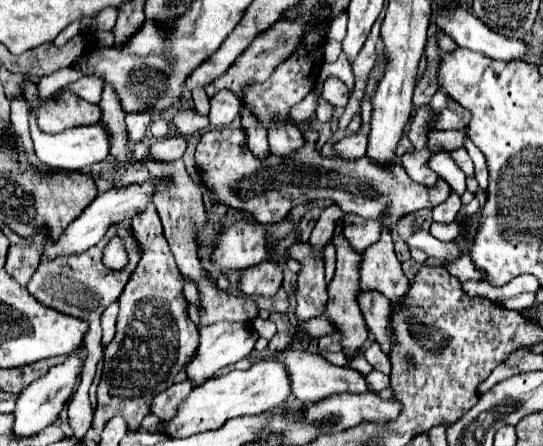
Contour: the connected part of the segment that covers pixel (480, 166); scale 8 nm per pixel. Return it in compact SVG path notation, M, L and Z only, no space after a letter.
M469 138L465 140L463 146L465 146L467 154L471 156L471 160L473 160L473 164L475 164L475 180L479 182L479 188L485 190L485 188L487 188L487 168L485 168L485 160L483 160L481 152L477 150L477 146L475 146Z

